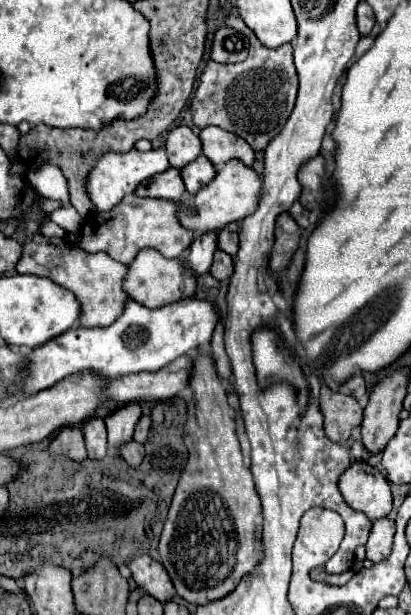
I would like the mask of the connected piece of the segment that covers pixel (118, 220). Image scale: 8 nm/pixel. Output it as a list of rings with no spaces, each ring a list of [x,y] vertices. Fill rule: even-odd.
[[[135,193],[127,195],[117,207],[107,213],[89,213],[79,231],[79,247],[87,253],[107,253],[119,263],[131,263],[139,249],[151,247],[157,249],[167,259],[181,257],[191,245],[193,231],[187,231],[179,225],[175,217],[175,201],[165,199],[141,199]]]

